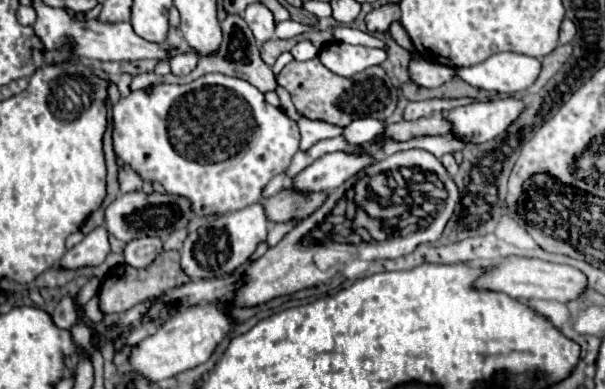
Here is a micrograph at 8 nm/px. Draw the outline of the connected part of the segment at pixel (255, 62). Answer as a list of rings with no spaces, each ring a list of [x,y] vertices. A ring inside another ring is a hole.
[[[226,16],[226,20],[222,22],[222,44],[220,48],[216,50],[216,54],[210,54],[210,56],[202,56],[196,70],[192,72],[194,78],[200,78],[202,74],[206,72],[220,72],[220,74],[226,74],[226,76],[236,76],[236,78],[244,78],[246,82],[250,82],[252,86],[256,86],[260,92],[274,92],[278,88],[278,82],[276,82],[276,76],[272,72],[272,68],[268,64],[262,62],[260,58],[260,50],[258,50],[258,44],[252,36],[252,30],[248,30],[248,24],[240,18],[240,16]]]

